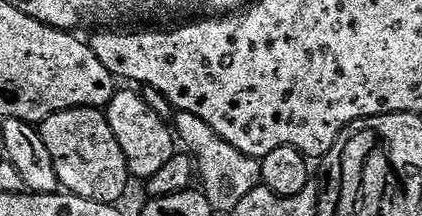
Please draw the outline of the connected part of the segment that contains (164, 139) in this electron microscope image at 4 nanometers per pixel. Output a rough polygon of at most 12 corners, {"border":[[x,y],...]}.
{"border":[[134,92],[104,109],[131,177],[145,182],[176,154],[176,136]]}

